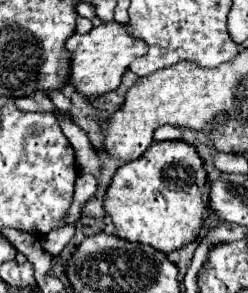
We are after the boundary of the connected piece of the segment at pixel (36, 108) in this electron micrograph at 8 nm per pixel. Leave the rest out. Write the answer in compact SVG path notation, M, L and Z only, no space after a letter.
M34 92L32 96L28 96L28 100L18 100L16 106L22 110L30 110L30 112L50 112L58 116L58 108L50 100L50 96L44 96L44 92Z

